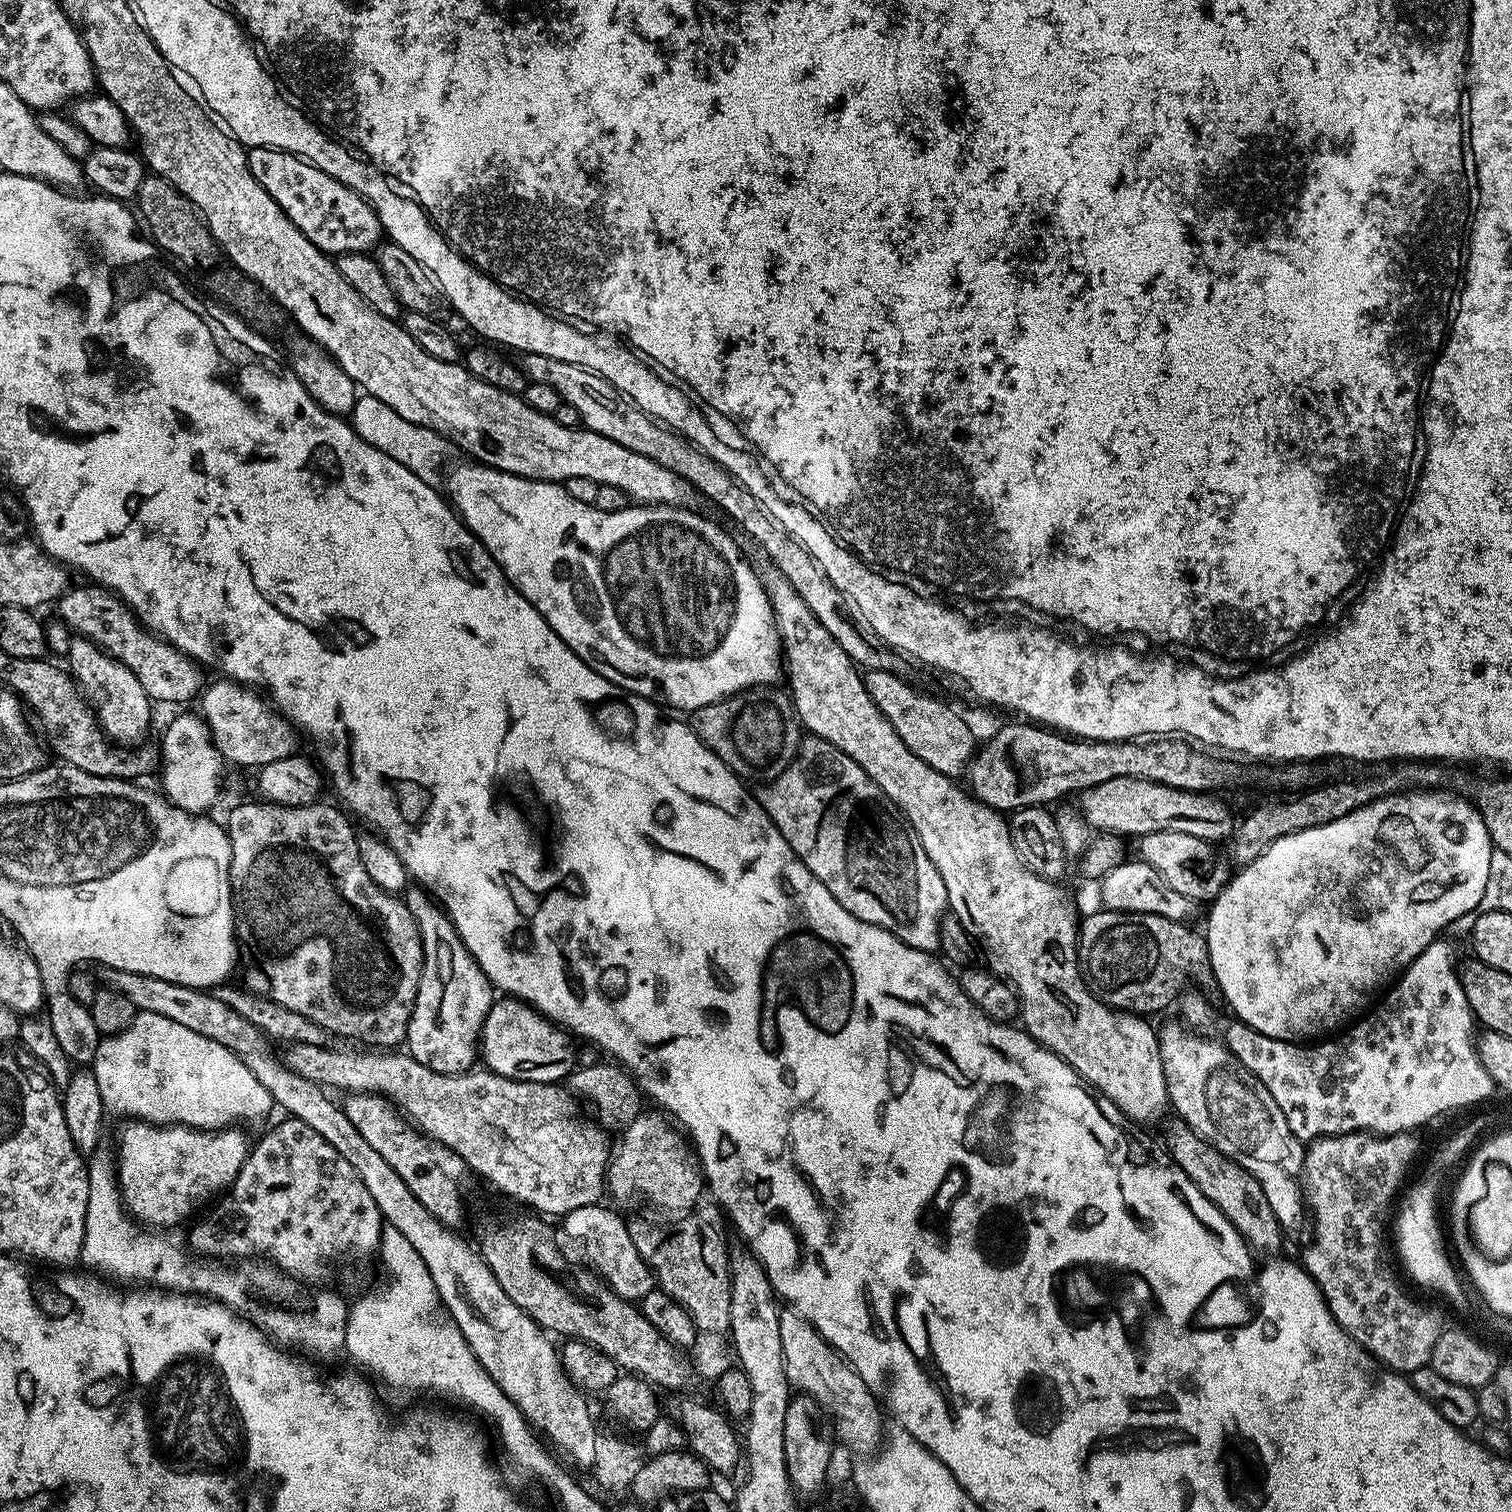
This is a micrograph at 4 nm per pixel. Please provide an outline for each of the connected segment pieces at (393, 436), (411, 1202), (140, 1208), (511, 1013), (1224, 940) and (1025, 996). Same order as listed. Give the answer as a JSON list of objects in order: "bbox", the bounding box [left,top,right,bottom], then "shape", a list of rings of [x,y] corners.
[{"bbox":[348,392,450,486],"shape":[[[365,392],[357,397],[348,420],[355,433],[368,445],[382,450],[394,461],[406,466],[412,473],[418,474],[418,478],[422,478],[427,484],[433,486],[438,484],[438,466],[447,454],[448,448],[450,449],[449,441],[439,432],[421,424],[407,422],[388,403]]]},{"bbox":[94,965,598,1469],"shape":[[[97,965],[94,971],[99,987],[122,994],[133,1003],[137,1012],[162,1014],[162,1018],[170,1018],[170,1022],[178,1022],[178,1026],[186,1026],[186,1030],[194,1030],[194,1034],[202,1034],[229,1048],[248,1067],[250,1074],[270,1090],[273,1101],[279,1107],[281,1104],[289,1117],[306,1122],[310,1130],[322,1134],[322,1138],[326,1138],[326,1142],[354,1166],[354,1174],[358,1174],[366,1190],[370,1190],[370,1198],[374,1198],[381,1217],[390,1226],[397,1227],[413,1244],[414,1250],[422,1254],[422,1262],[426,1262],[426,1270],[430,1270],[430,1278],[434,1278],[440,1303],[447,1308],[458,1330],[462,1330],[462,1338],[466,1338],[474,1358],[478,1358],[486,1374],[498,1382],[525,1420],[549,1445],[552,1443],[558,1451],[565,1452],[578,1467],[591,1469],[598,1427],[584,1401],[585,1393],[568,1379],[557,1345],[548,1341],[549,1333],[517,1304],[510,1302],[510,1294],[498,1286],[498,1278],[494,1278],[479,1251],[473,1245],[471,1248],[456,1230],[441,1223],[426,1210],[426,1206],[422,1206],[422,1202],[418,1202],[418,1198],[414,1198],[410,1186],[394,1174],[394,1166],[390,1166],[387,1155],[381,1149],[379,1152],[372,1145],[373,1141],[350,1122],[343,1107],[339,1103],[331,1104],[329,1093],[321,1085],[287,1068],[283,1059],[272,1053],[273,1041],[262,1029],[218,1001],[211,991],[187,988],[152,975],[120,971],[116,967]]]},{"bbox":[114,1118,250,1228],"shape":[[[135,1118],[129,1119],[125,1124],[128,1125],[121,1130],[120,1141],[116,1144],[117,1157],[115,1156],[114,1164],[118,1169],[121,1201],[131,1219],[141,1225],[153,1224],[156,1228],[168,1228],[171,1224],[182,1223],[191,1212],[198,1211],[211,1196],[219,1197],[235,1182],[236,1175],[240,1173],[240,1167],[250,1151],[250,1140],[247,1140],[236,1126],[205,1130],[185,1128],[182,1124],[148,1124],[145,1120]]]},{"bbox":[478,998,576,1084],"shape":[[[515,998],[500,999],[493,1003],[480,1027],[478,1056],[482,1064],[484,1060],[483,1067],[499,1076],[522,1082],[554,1084],[563,1081],[576,1064],[573,1037],[547,1016],[541,1016],[531,1004]]]},{"bbox":[1206,790,1494,1042],"shape":[[[1417,790],[1383,796],[1381,800],[1375,800],[1372,804],[1346,814],[1346,818],[1338,818],[1310,830],[1286,834],[1278,838],[1274,846],[1270,846],[1270,850],[1266,850],[1254,862],[1243,865],[1237,871],[1240,873],[1237,876],[1235,873],[1229,879],[1228,885],[1211,901],[1206,943],[1208,964],[1212,968],[1215,987],[1220,987],[1225,1002],[1232,1007],[1232,1012],[1236,1015],[1233,1017],[1239,1023],[1248,1024],[1275,1040],[1312,1042],[1317,1038],[1331,1037],[1345,1026],[1351,1025],[1373,1003],[1369,996],[1360,996],[1364,988],[1374,988],[1379,993],[1385,985],[1395,981],[1414,962],[1414,958],[1422,954],[1422,950],[1426,950],[1437,940],[1438,934],[1443,933],[1440,931],[1447,924],[1462,919],[1467,912],[1475,913],[1479,909],[1482,894],[1486,894],[1486,878],[1490,878],[1490,854],[1494,851],[1494,845],[1475,803],[1444,791]]]},{"bbox":[759,566,1169,1124],"shape":[[[774,566],[767,567],[759,569],[760,581],[764,583],[768,600],[772,603],[772,615],[776,618],[776,629],[780,631],[782,660],[786,665],[786,680],[788,676],[789,686],[787,685],[787,687],[790,689],[792,706],[796,710],[801,725],[811,735],[838,746],[838,750],[842,750],[847,756],[854,758],[854,762],[858,762],[858,766],[862,766],[862,770],[866,770],[866,774],[883,790],[885,796],[891,798],[892,803],[899,808],[900,813],[908,821],[908,825],[916,831],[918,838],[922,842],[922,850],[926,850],[930,862],[934,862],[938,874],[942,874],[942,882],[946,882],[946,894],[948,895],[948,907],[951,915],[956,916],[962,922],[962,926],[978,941],[979,947],[981,944],[988,951],[987,967],[1015,990],[1018,1001],[1018,1014],[1020,1019],[1022,1018],[1020,1022],[1025,1032],[1044,1048],[1062,1058],[1079,1074],[1080,1079],[1088,1084],[1089,1087],[1092,1087],[1099,1095],[1107,1097],[1108,1100],[1119,1106],[1121,1112],[1128,1117],[1129,1121],[1147,1124],[1146,1122],[1158,1119],[1165,1110],[1168,1110],[1169,1103],[1165,1072],[1162,1070],[1160,1039],[1157,1029],[1155,1027],[1152,1028],[1151,1024],[1146,1021],[1149,1019],[1146,1019],[1143,1015],[1113,1009],[1108,1004],[1104,1004],[1089,990],[1084,977],[1080,974],[1080,962],[1076,958],[1078,915],[1076,916],[1076,908],[1072,905],[1071,898],[1059,888],[1059,883],[1043,880],[1042,877],[1031,872],[1021,862],[1020,856],[1014,850],[1014,842],[1008,833],[1008,820],[1001,813],[997,812],[995,808],[988,808],[985,804],[980,803],[979,800],[969,795],[963,787],[960,789],[953,777],[944,776],[941,772],[936,772],[932,769],[926,762],[922,762],[922,758],[918,758],[918,754],[914,754],[910,750],[910,746],[906,746],[906,742],[902,742],[902,738],[898,738],[894,726],[890,726],[888,719],[880,713],[878,706],[870,698],[870,694],[864,685],[864,676],[861,675],[856,665],[848,657],[846,650],[842,650],[842,646],[838,646],[838,642],[834,642],[834,638],[830,638],[830,630],[826,630],[826,626],[822,626],[822,622],[818,622],[818,618],[814,618],[810,606],[806,606],[806,602],[802,602],[802,598],[794,590],[794,586],[790,586],[790,582],[786,577]]]}]

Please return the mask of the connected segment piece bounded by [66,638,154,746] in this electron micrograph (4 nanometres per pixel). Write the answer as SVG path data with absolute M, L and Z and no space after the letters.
M72 638L66 664L72 679L86 697L105 737L116 746L139 745L152 724L152 708L154 708L153 701L148 699L142 682L134 678L134 674L126 665L120 664L92 640Z

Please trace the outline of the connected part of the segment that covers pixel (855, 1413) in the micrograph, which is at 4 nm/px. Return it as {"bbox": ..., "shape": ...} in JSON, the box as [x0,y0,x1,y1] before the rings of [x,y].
{"bbox":[778,1311,885,1448],"shape":[[[781,1311],[778,1334],[782,1334],[782,1362],[789,1385],[797,1393],[816,1401],[830,1424],[832,1419],[837,1432],[835,1435],[840,1435],[846,1443],[853,1444],[856,1448],[868,1448],[876,1439],[879,1441],[885,1413],[880,1401],[866,1386],[866,1382],[862,1382],[851,1364],[820,1337],[809,1320],[799,1316],[797,1312]]]}

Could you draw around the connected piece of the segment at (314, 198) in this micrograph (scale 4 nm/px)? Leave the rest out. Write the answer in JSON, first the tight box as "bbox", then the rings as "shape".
{"bbox":[248,148,381,254],"shape":[[[248,148],[248,169],[258,182],[278,202],[278,206],[325,254],[367,252],[381,243],[380,216],[364,197],[347,188],[330,174],[315,168],[303,156],[283,152],[280,148]]]}

